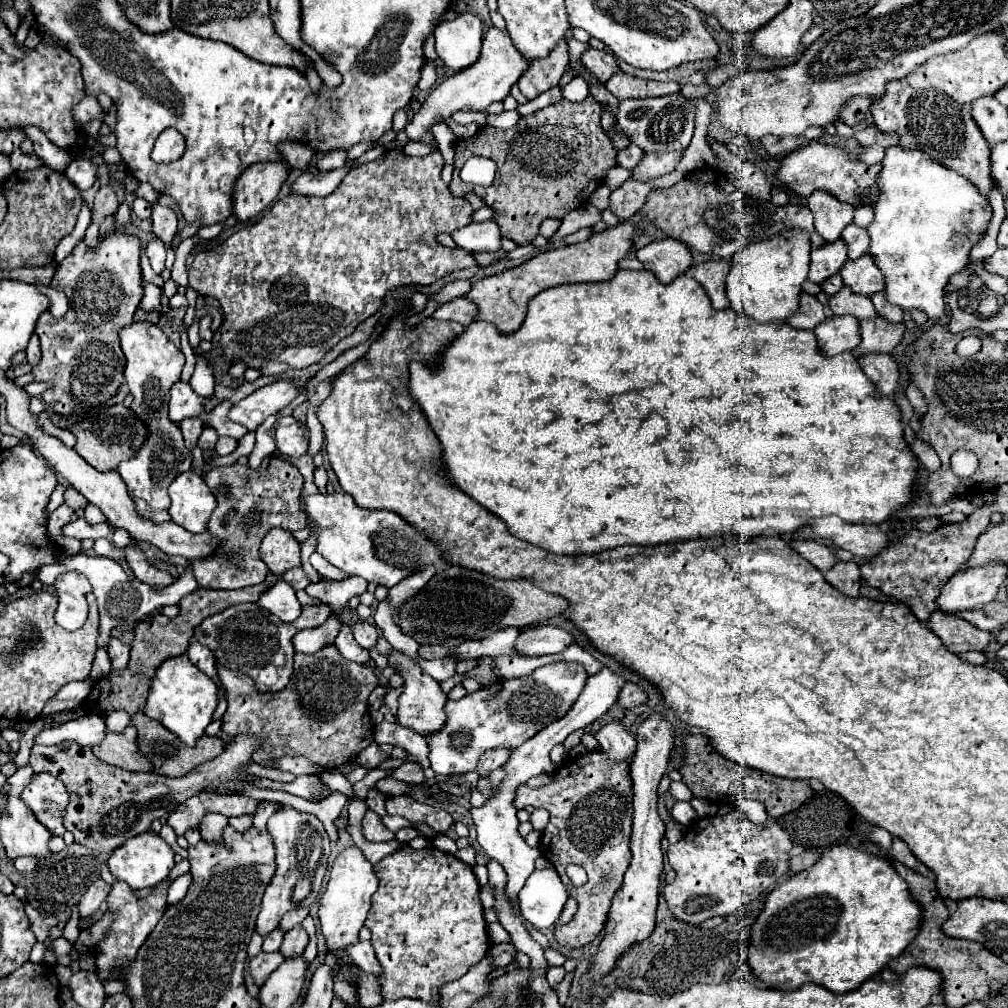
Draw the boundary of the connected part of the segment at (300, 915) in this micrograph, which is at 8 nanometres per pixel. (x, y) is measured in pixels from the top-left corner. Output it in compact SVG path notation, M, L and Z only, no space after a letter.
M295 907L293 911L287 911L287 913L283 915L279 927L281 927L283 931L289 931L289 929L293 929L295 925L299 925L307 915L309 915L309 909L307 909L307 907Z

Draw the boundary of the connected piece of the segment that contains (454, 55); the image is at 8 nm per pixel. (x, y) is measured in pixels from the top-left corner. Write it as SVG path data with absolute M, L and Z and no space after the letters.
M463 13L453 21L443 21L435 29L435 49L445 67L461 71L471 67L481 51L483 43L483 25L471 15Z

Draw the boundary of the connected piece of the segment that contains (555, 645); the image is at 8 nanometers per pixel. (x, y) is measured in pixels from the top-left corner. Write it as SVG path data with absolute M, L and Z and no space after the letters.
M533 627L523 629L513 643L513 649L525 657L539 657L547 653L559 653L573 643L569 631L559 627Z

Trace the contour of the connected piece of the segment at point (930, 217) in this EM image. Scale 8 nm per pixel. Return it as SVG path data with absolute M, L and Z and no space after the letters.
M899 145L889 147L883 159L883 169L877 177L877 185L881 195L873 207L875 219L867 231L871 237L869 253L883 273L887 299L907 313L911 309L927 311L929 319L937 323L945 317L945 285L953 273L959 273L967 265L969 251L985 237L993 209L977 187L973 187L973 183L955 171L941 167L941 163L933 163L933 159L929 159L923 151L917 151L917 147L913 151Z

